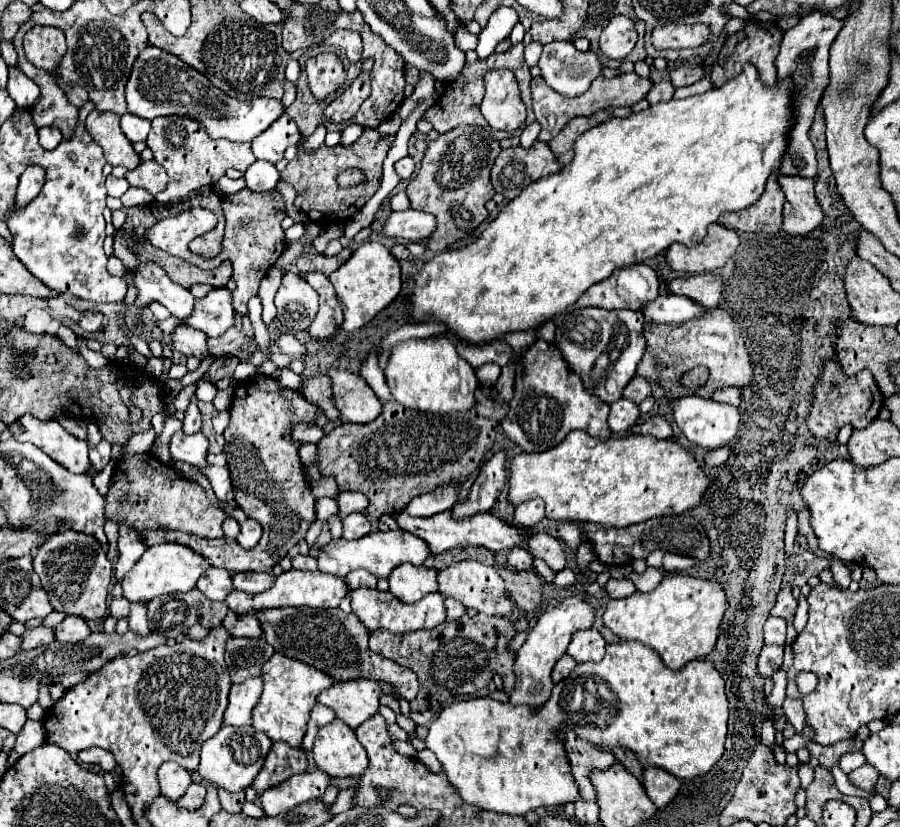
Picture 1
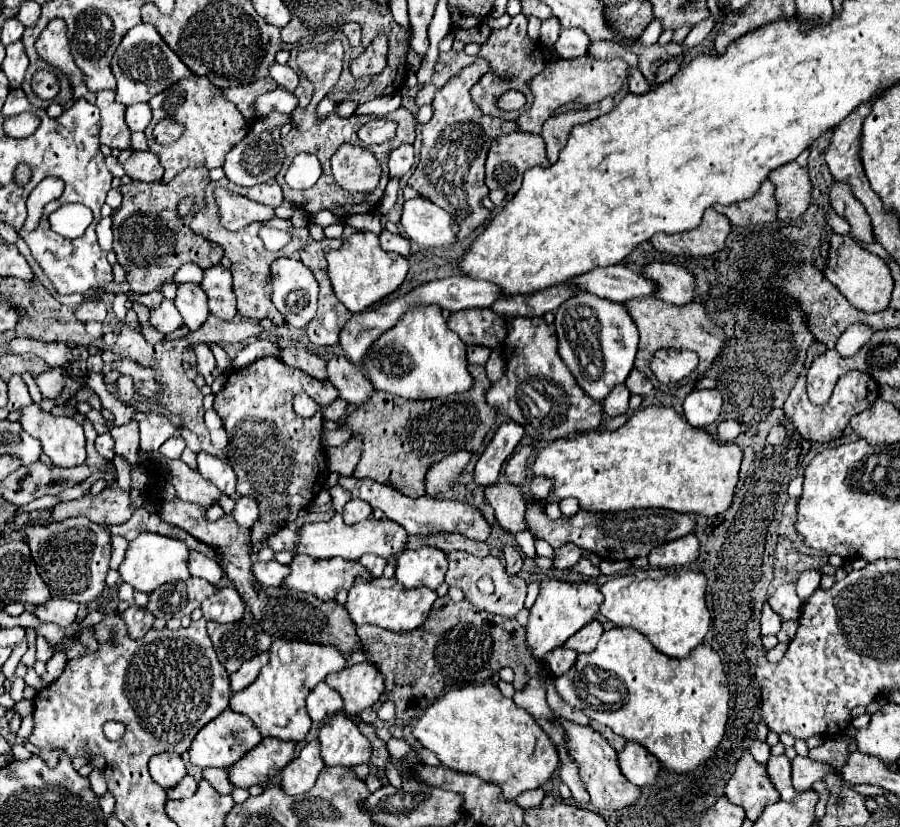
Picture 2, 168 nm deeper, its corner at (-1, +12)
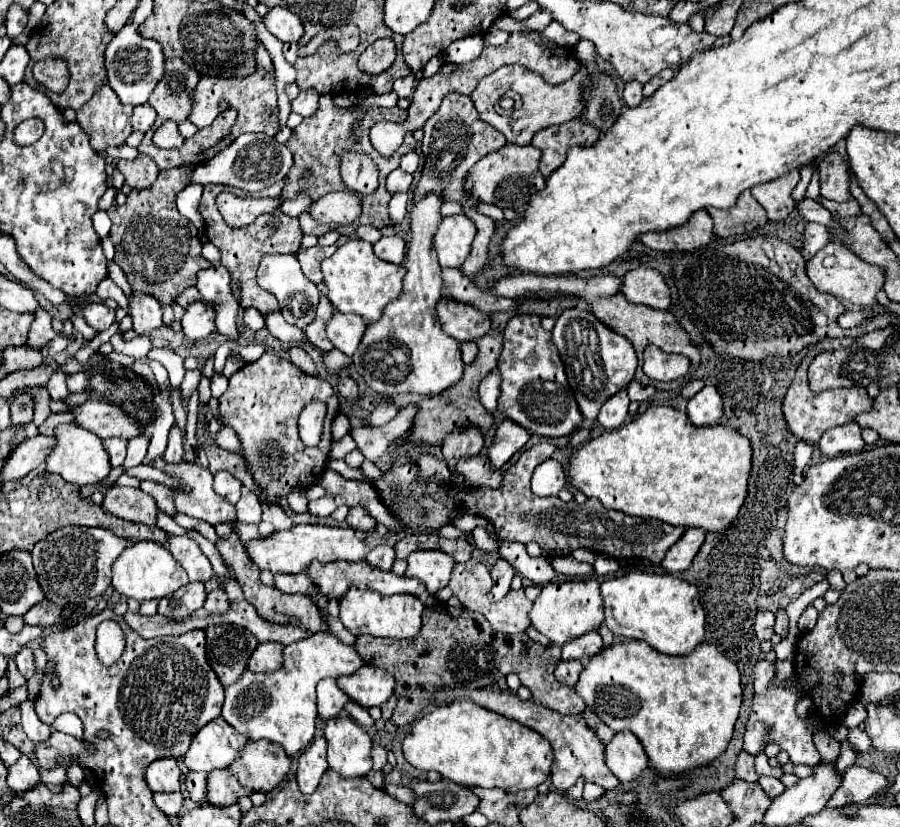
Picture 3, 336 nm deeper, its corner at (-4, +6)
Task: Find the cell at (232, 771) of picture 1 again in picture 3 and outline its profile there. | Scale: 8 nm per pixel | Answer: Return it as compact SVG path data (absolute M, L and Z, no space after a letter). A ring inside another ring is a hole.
M216 718L194 736L190 750L182 760L190 770L212 772L230 766L230 762L244 750L246 742L250 740L238 734L224 718Z

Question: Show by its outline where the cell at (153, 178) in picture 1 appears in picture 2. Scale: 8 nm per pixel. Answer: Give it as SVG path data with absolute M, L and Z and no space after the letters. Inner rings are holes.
M151 150L131 152L127 162L123 162L123 168L125 168L127 176L131 176L133 180L139 180L139 182L155 182L155 180L163 178L163 166Z

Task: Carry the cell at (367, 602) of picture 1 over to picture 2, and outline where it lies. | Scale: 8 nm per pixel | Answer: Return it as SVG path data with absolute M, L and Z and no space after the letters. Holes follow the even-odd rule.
M357 578L353 588L349 590L345 610L349 618L359 624L375 624L379 628L391 630L391 632L409 632L419 628L423 620L427 620L427 612L431 610L431 604L435 602L437 594L429 588L405 588L399 586L395 578L377 578L373 582L367 582L363 578Z

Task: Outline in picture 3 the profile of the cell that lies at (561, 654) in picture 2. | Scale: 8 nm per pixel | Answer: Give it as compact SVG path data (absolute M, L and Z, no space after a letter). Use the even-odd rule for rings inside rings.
M560 660L554 674L556 674L558 682L562 682L566 686L574 686L578 676L580 676L580 672L582 672L582 668L584 666L582 666L580 660Z

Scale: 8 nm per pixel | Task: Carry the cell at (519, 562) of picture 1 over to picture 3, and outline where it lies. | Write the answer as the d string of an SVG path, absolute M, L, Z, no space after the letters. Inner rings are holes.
M500 558L492 566L492 572L490 574L492 574L492 580L494 580L494 586L492 586L487 595L492 602L502 600L510 592L510 582L514 578L514 572L516 572L514 566L508 560L504 560L504 558Z

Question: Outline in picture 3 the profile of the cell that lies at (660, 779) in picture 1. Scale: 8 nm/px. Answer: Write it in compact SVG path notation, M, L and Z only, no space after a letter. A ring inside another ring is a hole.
M618 732L610 744L606 744L606 764L620 778L622 784L634 782L644 770L648 770L648 756L632 732Z

